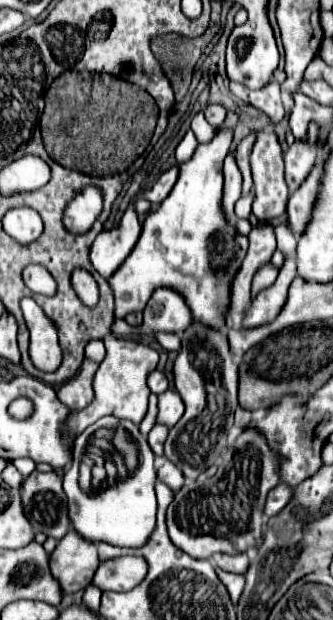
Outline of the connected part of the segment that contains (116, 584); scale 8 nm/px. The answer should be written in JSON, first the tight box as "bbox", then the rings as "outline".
{"bbox":[92,556,146,590],"outline":[[[120,556],[98,566],[92,584],[100,590],[130,590],[146,576],[146,562],[136,556]]]}

